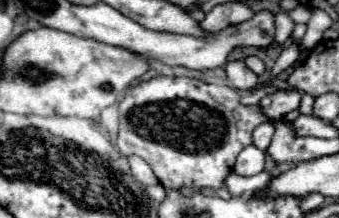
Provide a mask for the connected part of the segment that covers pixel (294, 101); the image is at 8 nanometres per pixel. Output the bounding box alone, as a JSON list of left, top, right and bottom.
[261,89,301,119]

